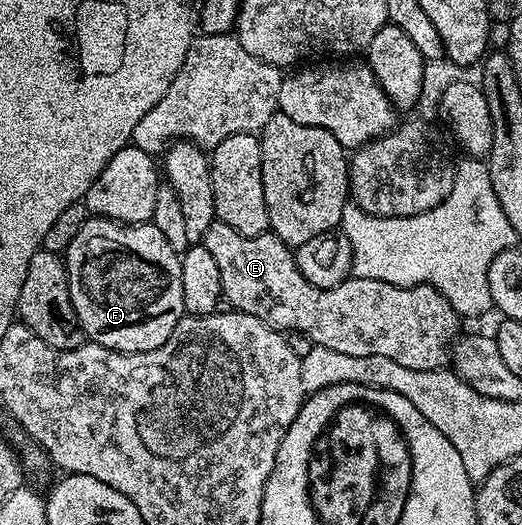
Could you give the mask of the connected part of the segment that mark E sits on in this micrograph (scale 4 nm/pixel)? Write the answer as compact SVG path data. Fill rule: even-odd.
M215 220L204 232L201 246L208 248L220 267L222 296L240 314L256 316L279 332L293 332L310 339L315 346L328 348L335 356L346 358L391 358L406 370L434 370L447 365L448 351L459 337L460 316L435 286L397 286L375 278L351 276L339 286L325 290L304 280L294 259L294 250L272 232L260 236L240 236L236 228Z

